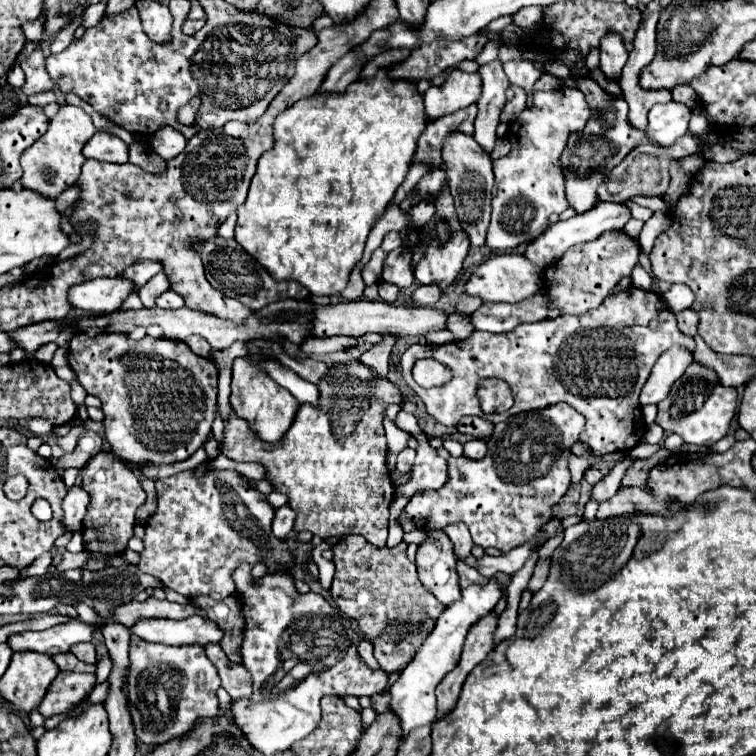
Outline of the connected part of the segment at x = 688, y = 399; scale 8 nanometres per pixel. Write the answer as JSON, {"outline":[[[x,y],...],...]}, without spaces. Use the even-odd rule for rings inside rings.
{"outline":[[[693,362],[685,374],[671,386],[669,396],[657,404],[657,424],[665,432],[679,434],[687,444],[695,446],[713,446],[717,440],[721,440],[729,432],[731,418],[735,416],[735,404],[737,404],[737,390],[727,388],[719,382],[719,376],[715,370]]]}

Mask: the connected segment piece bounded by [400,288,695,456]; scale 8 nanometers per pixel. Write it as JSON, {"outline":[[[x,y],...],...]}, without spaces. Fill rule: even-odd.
{"outline":[[[629,288],[629,290],[619,292],[617,296],[605,298],[597,310],[589,310],[581,316],[561,314],[555,320],[547,318],[547,320],[541,320],[535,324],[521,324],[505,334],[491,334],[491,332],[475,330],[469,338],[449,342],[443,346],[415,344],[403,352],[400,366],[404,380],[425,402],[427,414],[433,416],[443,426],[457,426],[457,422],[463,416],[481,416],[481,418],[487,418],[493,424],[497,424],[519,412],[543,410],[543,408],[549,408],[551,404],[565,402],[565,404],[573,406],[579,414],[585,416],[585,428],[577,442],[585,444],[593,456],[601,456],[601,454],[619,452],[619,450],[627,452],[641,442],[647,426],[645,426],[643,414],[641,414],[639,392],[641,392],[643,384],[647,382],[657,358],[673,344],[683,344],[691,350],[695,348],[695,340],[691,336],[681,334],[681,330],[677,328],[677,322],[675,322],[675,314],[667,308],[667,304],[663,302],[663,298],[659,294],[655,294],[651,290]],[[421,358],[431,358],[431,360],[437,360],[443,366],[451,368],[453,378],[447,384],[437,386],[437,388],[427,388],[427,390],[421,388],[411,376],[413,364]],[[481,378],[501,378],[511,384],[513,398],[515,398],[515,404],[511,406],[511,410],[507,410],[503,414],[485,414],[479,408],[475,390],[477,390]]]}

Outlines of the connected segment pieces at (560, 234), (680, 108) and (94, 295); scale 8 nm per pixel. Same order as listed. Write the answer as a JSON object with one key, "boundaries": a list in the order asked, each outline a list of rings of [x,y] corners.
{"boundaries":[[[[599,202],[597,206],[593,206],[589,212],[583,214],[575,214],[571,220],[567,222],[557,222],[551,224],[543,236],[539,236],[535,242],[529,244],[529,248],[525,250],[525,256],[531,258],[531,262],[535,262],[541,268],[547,268],[551,264],[555,264],[571,246],[587,242],[587,240],[595,240],[599,238],[603,232],[607,230],[621,230],[627,220],[631,218],[631,210],[625,204],[617,204],[617,202]]],[[[667,102],[667,104],[655,104],[649,110],[649,130],[651,138],[655,138],[663,146],[671,146],[677,138],[681,138],[687,132],[691,118],[691,108],[679,102]]],[[[123,276],[95,278],[73,286],[69,290],[69,302],[77,310],[115,312],[131,292],[135,292],[135,284]]]]}

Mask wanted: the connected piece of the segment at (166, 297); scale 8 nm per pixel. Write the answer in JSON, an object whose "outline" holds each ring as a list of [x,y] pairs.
{"outline":[[[167,290],[167,292],[163,292],[159,298],[157,298],[157,306],[159,308],[181,308],[181,306],[185,306],[185,300],[177,294],[177,292],[173,292],[173,290]]]}

